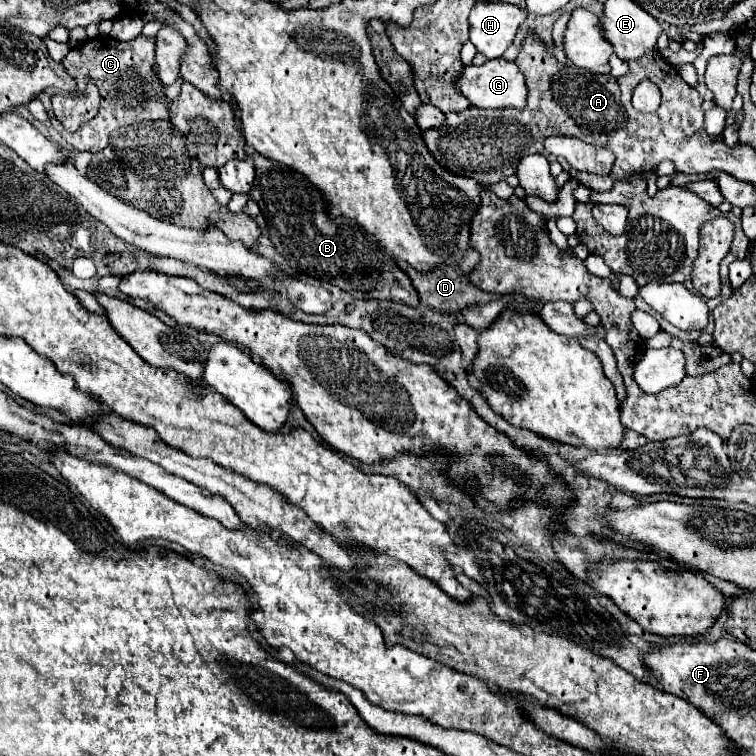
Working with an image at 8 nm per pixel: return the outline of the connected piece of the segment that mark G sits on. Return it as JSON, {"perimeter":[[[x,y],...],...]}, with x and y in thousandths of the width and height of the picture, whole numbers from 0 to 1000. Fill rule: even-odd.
{"perimeter":[[[651,78],[640,86],[614,86],[611,97],[601,107],[601,115],[627,139],[640,144],[659,144],[659,142],[693,142],[696,139],[696,112],[693,99],[688,97],[683,83],[675,83],[669,78]]]}

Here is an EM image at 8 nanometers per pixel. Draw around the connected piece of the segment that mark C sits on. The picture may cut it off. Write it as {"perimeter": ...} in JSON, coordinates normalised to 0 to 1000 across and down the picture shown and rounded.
{"perimeter":[[[132,46],[127,52],[111,54],[101,65],[93,65],[93,70],[82,78],[82,86],[93,99],[98,99],[101,107],[108,107],[111,102],[122,102],[135,126],[130,152],[122,160],[116,160],[114,165],[108,165],[101,176],[90,176],[74,157],[69,146],[69,127],[83,122],[78,122],[77,116],[66,115],[49,128],[56,135],[67,165],[101,200],[130,202],[140,194],[140,189],[146,189],[146,176],[151,171],[159,171],[164,165],[188,163],[188,160],[222,157],[222,131],[217,131],[217,126],[214,126],[217,115],[206,107],[206,97],[201,97],[204,57],[206,57],[206,52],[193,49],[193,46],[185,46],[169,57]]]}

